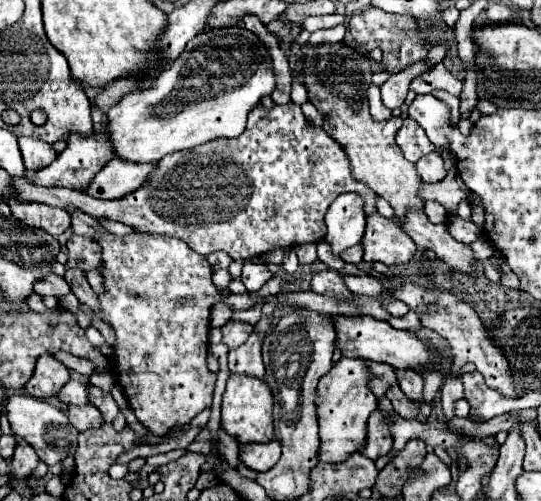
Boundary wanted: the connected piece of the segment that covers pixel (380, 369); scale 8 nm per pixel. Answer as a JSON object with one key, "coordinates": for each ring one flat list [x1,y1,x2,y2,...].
{"coordinates":[[370,361,370,375,374,375,374,379,370,379,370,391,374,391,376,397,386,395,390,383,396,381,394,369,386,363,374,363]]}

